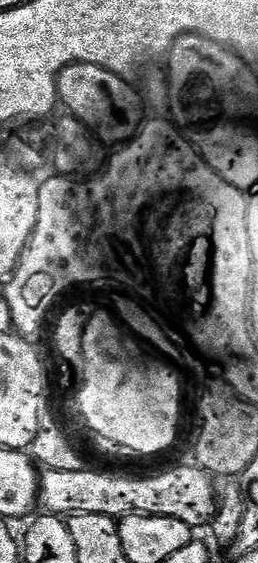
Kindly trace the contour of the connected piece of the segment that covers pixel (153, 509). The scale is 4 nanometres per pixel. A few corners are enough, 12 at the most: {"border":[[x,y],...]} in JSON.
{"border":[[199,466],[157,476],[47,469],[39,507],[211,525],[218,488]]}

